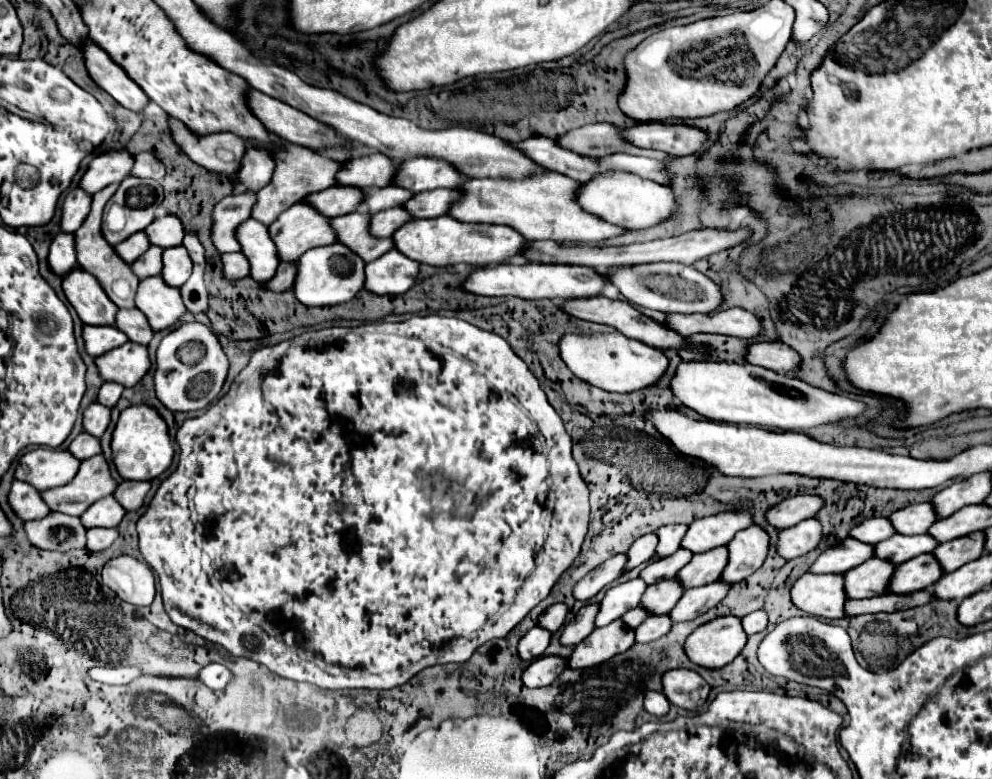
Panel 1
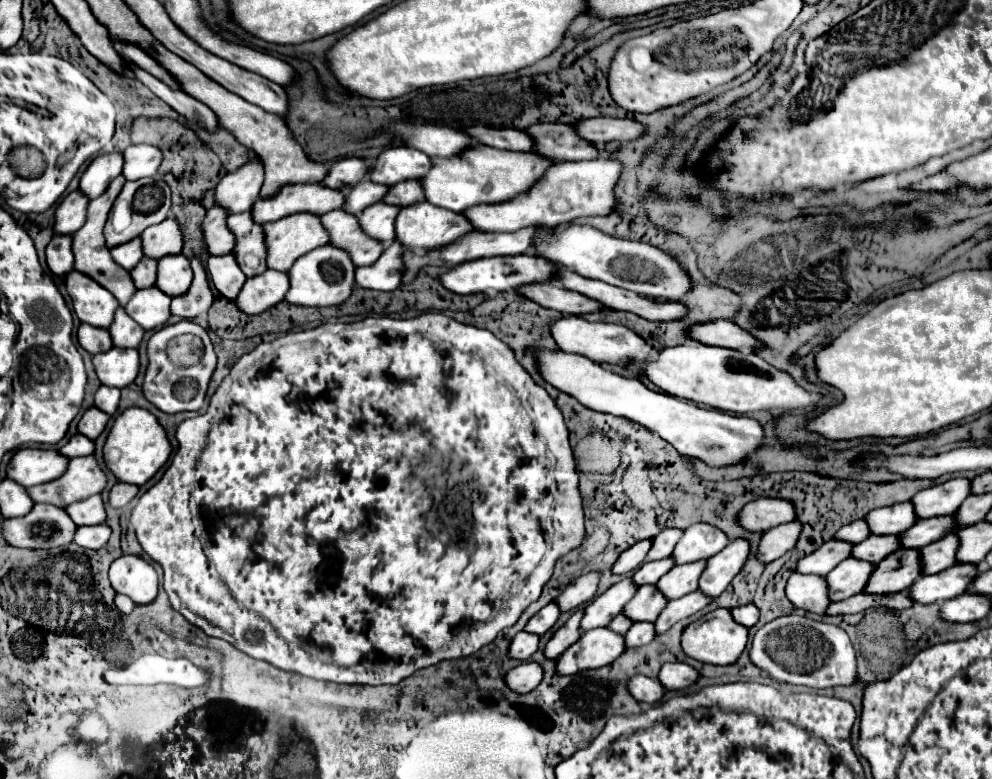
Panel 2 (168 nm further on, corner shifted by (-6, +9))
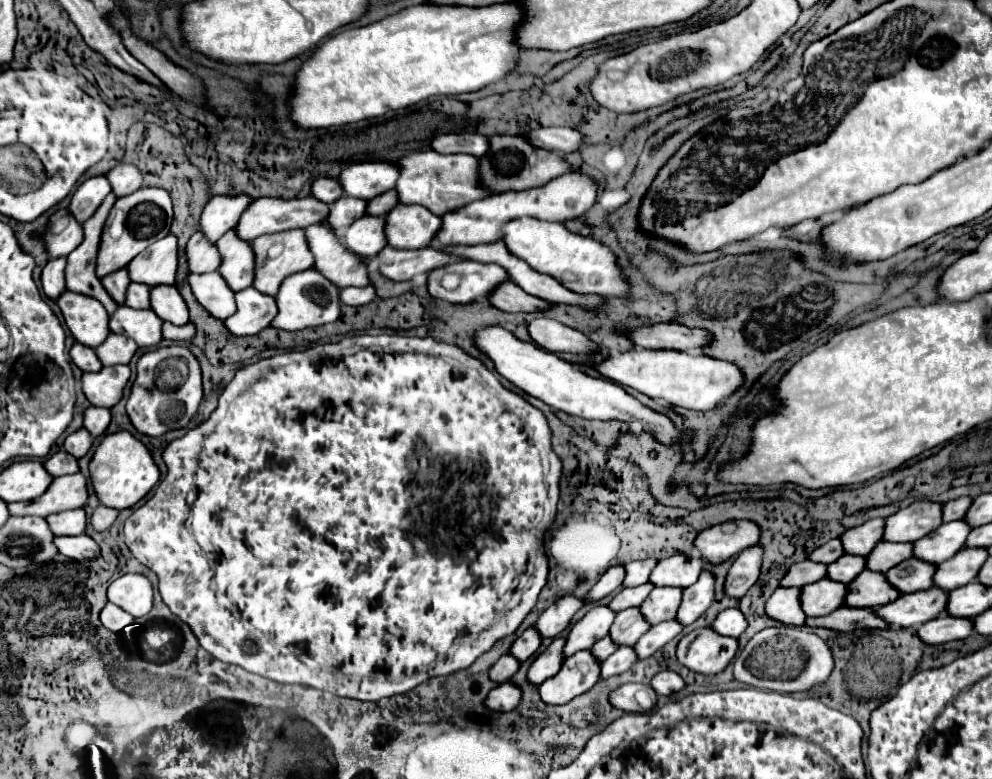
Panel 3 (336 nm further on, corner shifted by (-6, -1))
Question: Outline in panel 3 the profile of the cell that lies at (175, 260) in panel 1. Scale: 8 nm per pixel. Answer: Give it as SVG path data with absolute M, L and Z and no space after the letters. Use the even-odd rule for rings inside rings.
M156 286L150 290L150 308L164 322L182 326L188 322L188 308L176 286Z

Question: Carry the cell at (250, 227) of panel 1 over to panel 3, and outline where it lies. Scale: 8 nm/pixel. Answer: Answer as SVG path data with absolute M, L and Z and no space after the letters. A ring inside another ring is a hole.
M228 230L214 246L222 256L218 272L230 290L240 292L244 288L250 288L254 278L254 258L250 244L236 238L234 230Z

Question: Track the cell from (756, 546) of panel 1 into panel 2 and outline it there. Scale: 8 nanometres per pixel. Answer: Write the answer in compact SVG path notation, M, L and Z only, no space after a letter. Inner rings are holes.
M746 538L732 540L722 552L708 560L706 570L700 576L698 588L708 592L712 598L720 596L734 576L744 568L746 560L750 558L750 542Z

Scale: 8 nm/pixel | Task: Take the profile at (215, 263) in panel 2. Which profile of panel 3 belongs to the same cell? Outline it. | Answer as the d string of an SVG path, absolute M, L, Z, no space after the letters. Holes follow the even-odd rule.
M218 272L190 274L188 276L194 298L218 320L224 320L236 312L234 292L228 290L224 278Z

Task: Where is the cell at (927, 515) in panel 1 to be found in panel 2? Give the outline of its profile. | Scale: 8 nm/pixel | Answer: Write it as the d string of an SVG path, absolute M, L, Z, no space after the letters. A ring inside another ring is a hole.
M900 502L900 504L870 512L866 520L872 528L872 534L896 534L912 528L918 518L912 502Z

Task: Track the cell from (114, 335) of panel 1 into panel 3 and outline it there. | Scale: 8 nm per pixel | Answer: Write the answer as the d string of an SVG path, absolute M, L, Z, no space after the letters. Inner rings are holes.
M76 342L76 344L72 346L72 350L70 350L70 358L72 358L72 362L74 362L82 372L96 372L96 370L102 368L102 364L100 364L100 360L96 358L94 350L92 350L92 348L86 348L86 346L78 344L78 342Z

